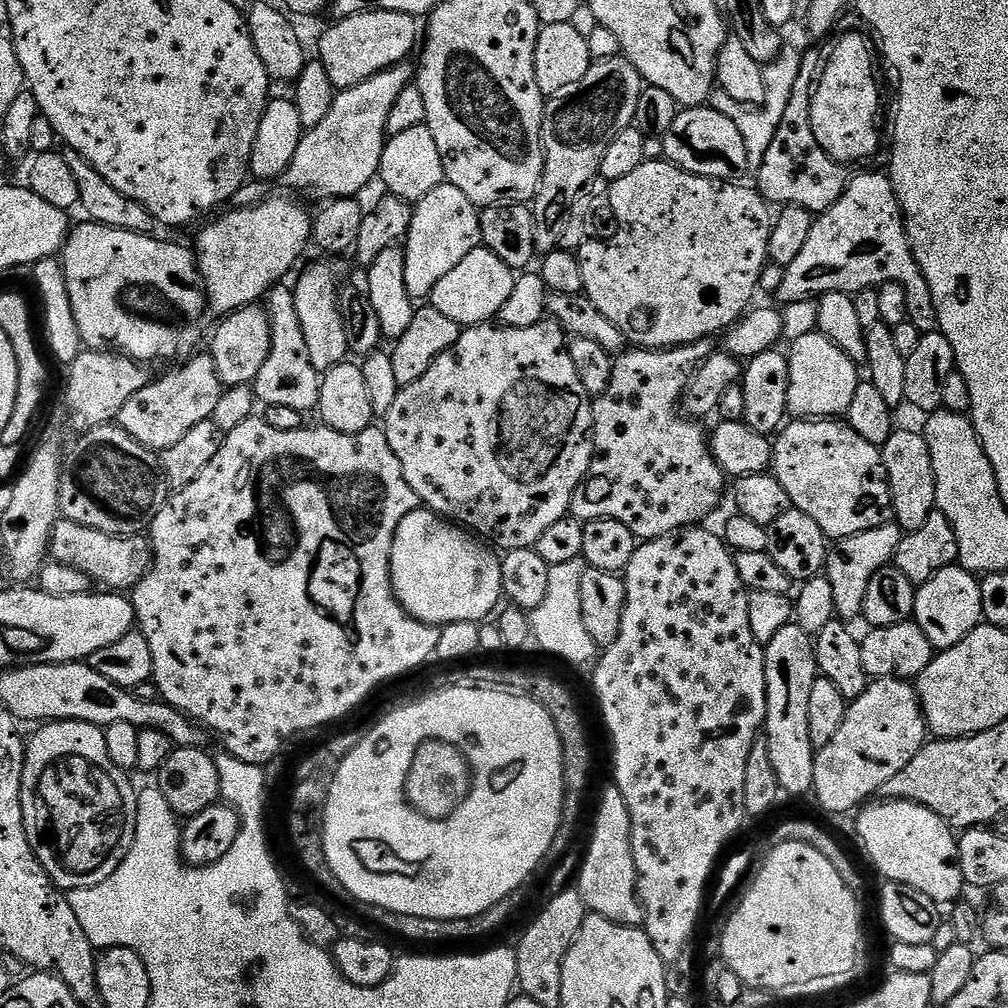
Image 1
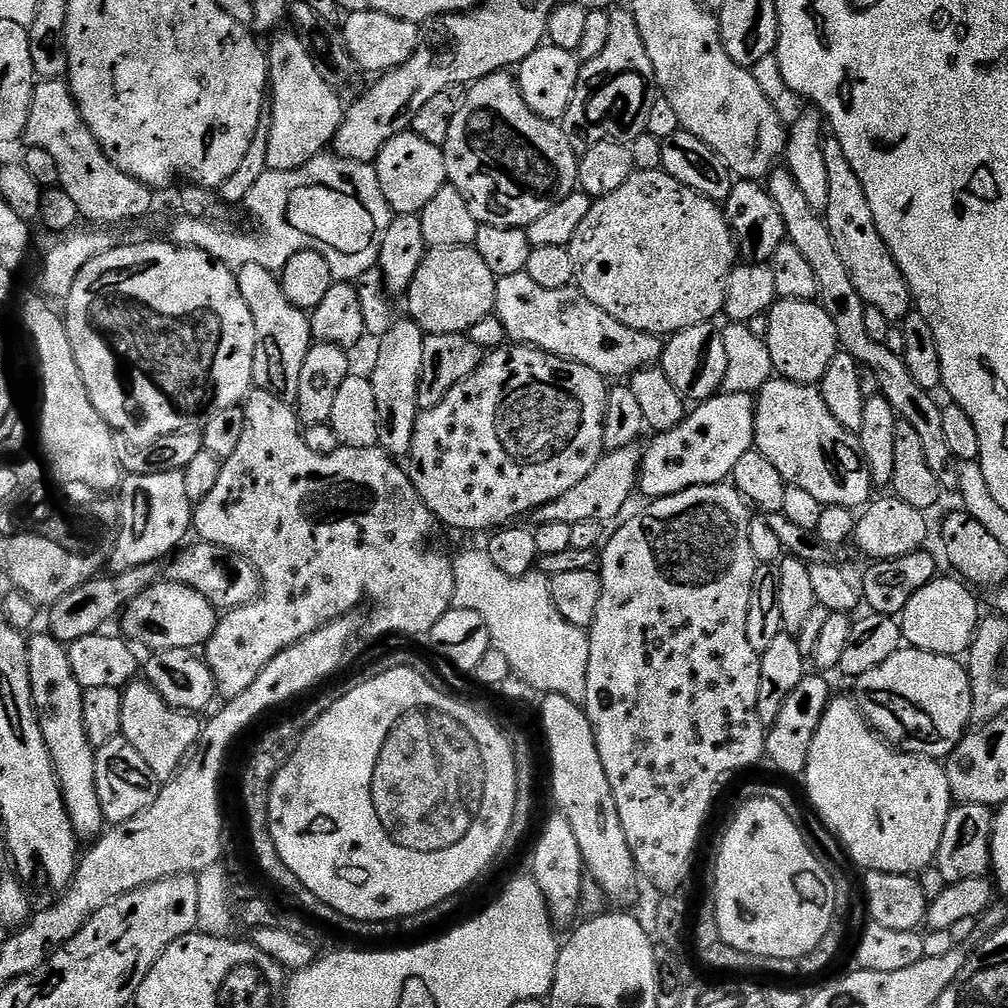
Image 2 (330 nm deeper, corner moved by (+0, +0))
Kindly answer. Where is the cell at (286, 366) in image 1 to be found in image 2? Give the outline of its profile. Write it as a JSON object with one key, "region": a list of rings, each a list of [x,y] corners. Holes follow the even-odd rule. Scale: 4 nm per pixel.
{"region":[[[239,265],[236,281],[238,290],[242,290],[242,298],[246,298],[246,306],[250,306],[254,314],[256,353],[252,378],[255,387],[283,400],[295,401],[298,394],[298,378],[302,378],[302,362],[306,362],[306,354],[314,343],[309,313],[294,306],[290,298],[286,298],[279,275],[266,270],[266,266]]]}

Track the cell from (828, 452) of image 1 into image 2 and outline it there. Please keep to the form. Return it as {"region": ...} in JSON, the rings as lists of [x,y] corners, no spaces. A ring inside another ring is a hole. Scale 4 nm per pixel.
{"region":[[[773,378],[761,386],[756,402],[756,443],[755,451],[763,454],[782,474],[784,483],[806,490],[818,502],[829,508],[842,506],[860,510],[873,499],[874,485],[868,469],[866,458],[862,454],[860,437],[857,433],[846,430],[826,410],[826,402],[822,398],[819,387],[810,384],[796,384],[793,380]]]}

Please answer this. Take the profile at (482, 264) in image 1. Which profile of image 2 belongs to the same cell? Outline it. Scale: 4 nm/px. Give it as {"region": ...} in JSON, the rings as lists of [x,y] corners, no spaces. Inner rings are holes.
{"region":[[[475,247],[433,248],[408,287],[407,315],[426,334],[467,334],[478,322],[495,313],[497,279]]]}

